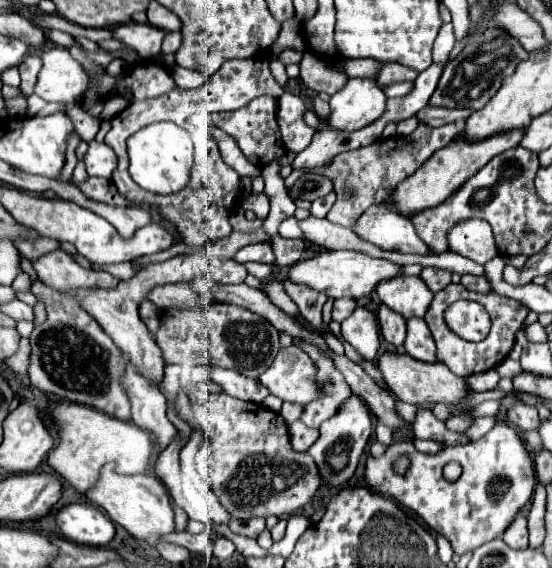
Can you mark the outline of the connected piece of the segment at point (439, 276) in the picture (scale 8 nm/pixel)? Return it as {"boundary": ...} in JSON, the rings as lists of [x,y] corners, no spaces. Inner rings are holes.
{"boundary":[[[425,268],[421,272],[423,282],[429,286],[431,292],[439,292],[451,284],[451,274],[447,270],[437,270],[437,268]]]}

